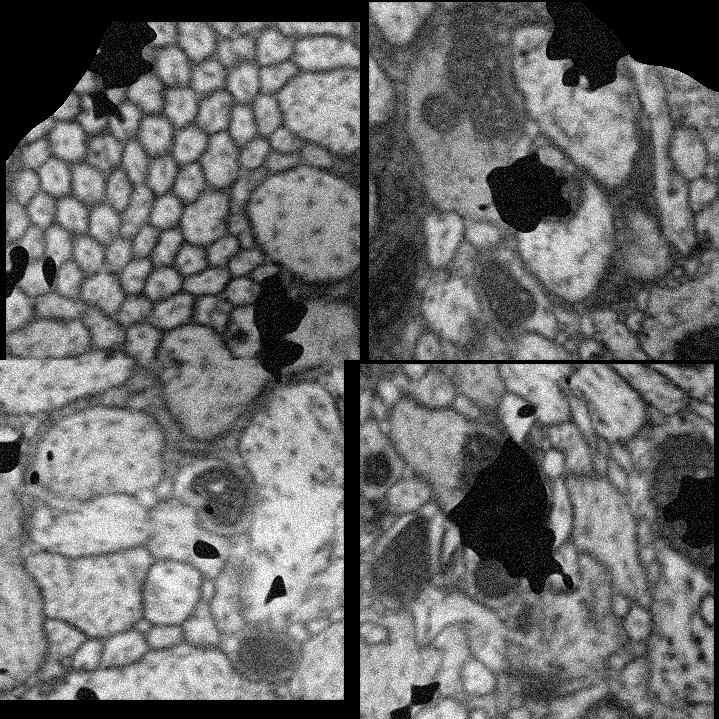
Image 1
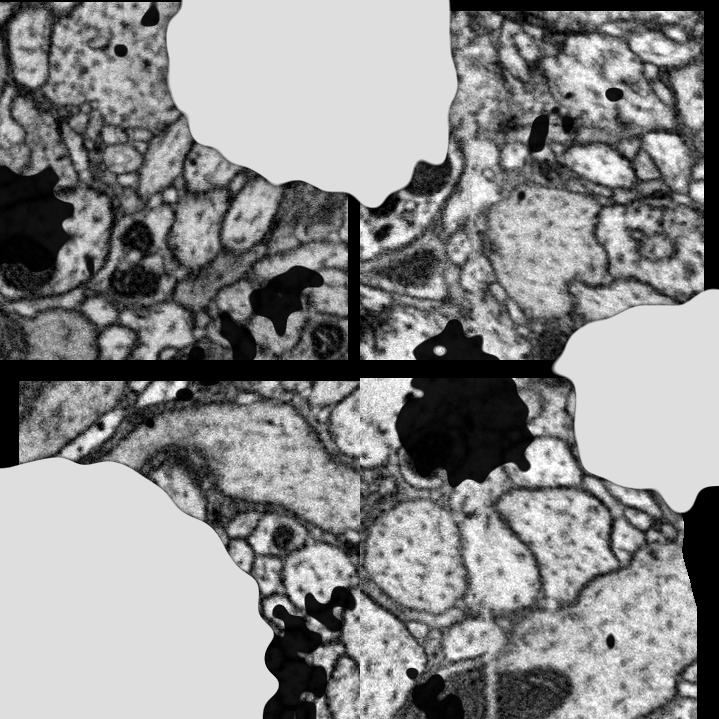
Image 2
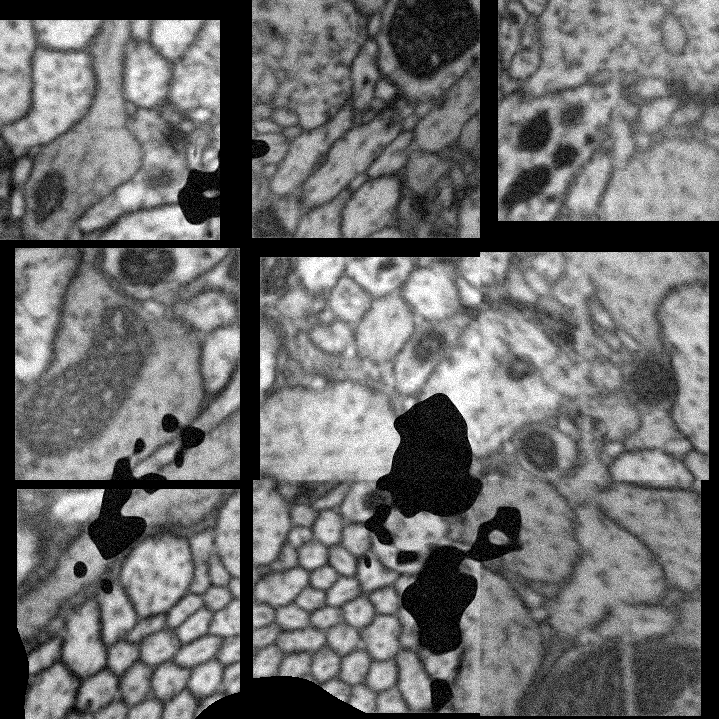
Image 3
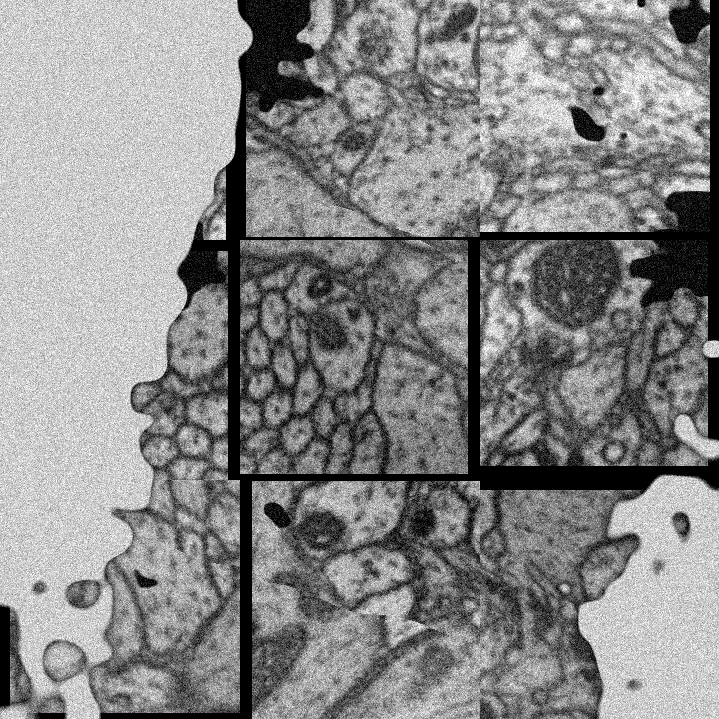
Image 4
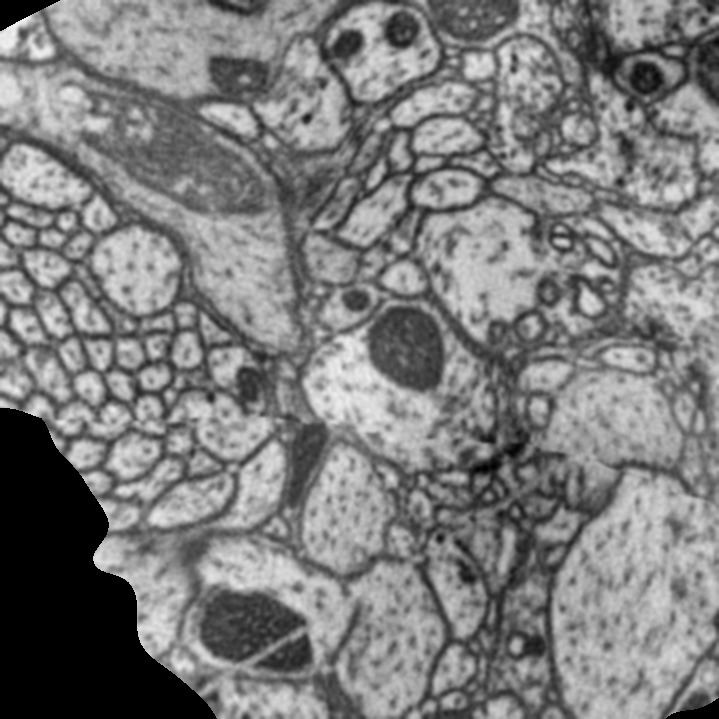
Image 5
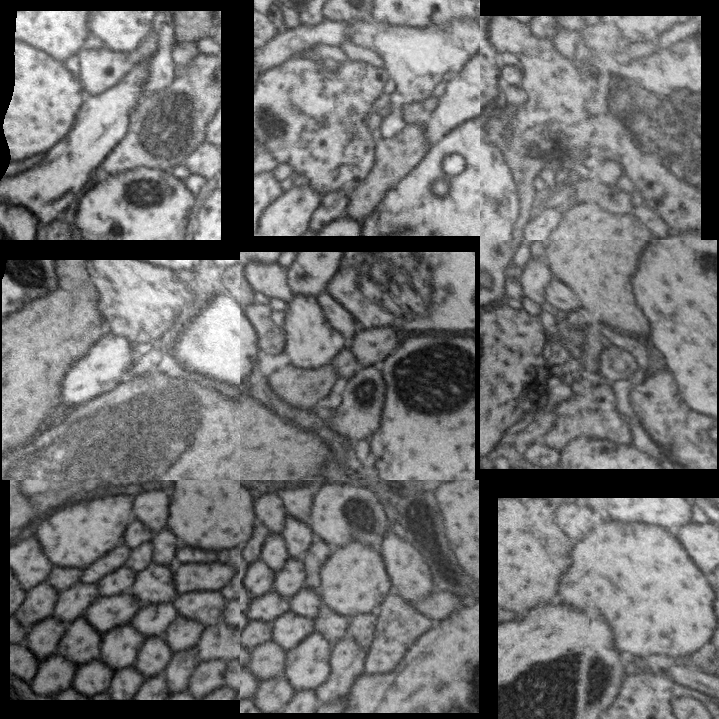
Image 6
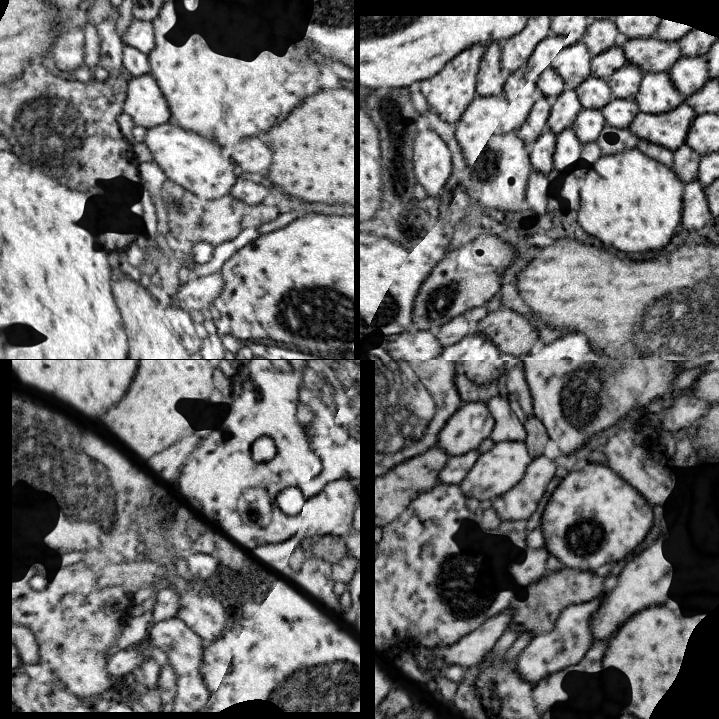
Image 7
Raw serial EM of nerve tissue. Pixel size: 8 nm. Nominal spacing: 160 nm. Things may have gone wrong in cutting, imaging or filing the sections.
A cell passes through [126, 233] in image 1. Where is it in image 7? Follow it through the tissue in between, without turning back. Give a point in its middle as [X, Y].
[656, 54]

